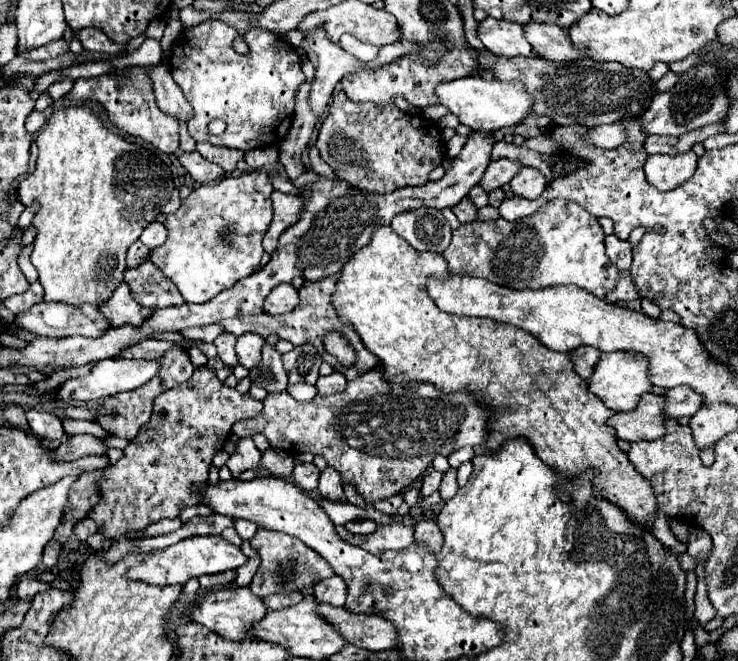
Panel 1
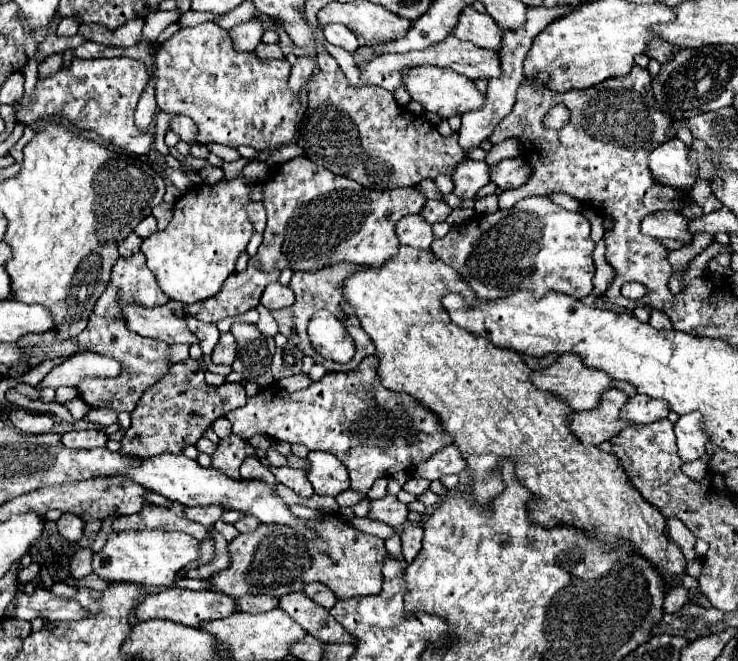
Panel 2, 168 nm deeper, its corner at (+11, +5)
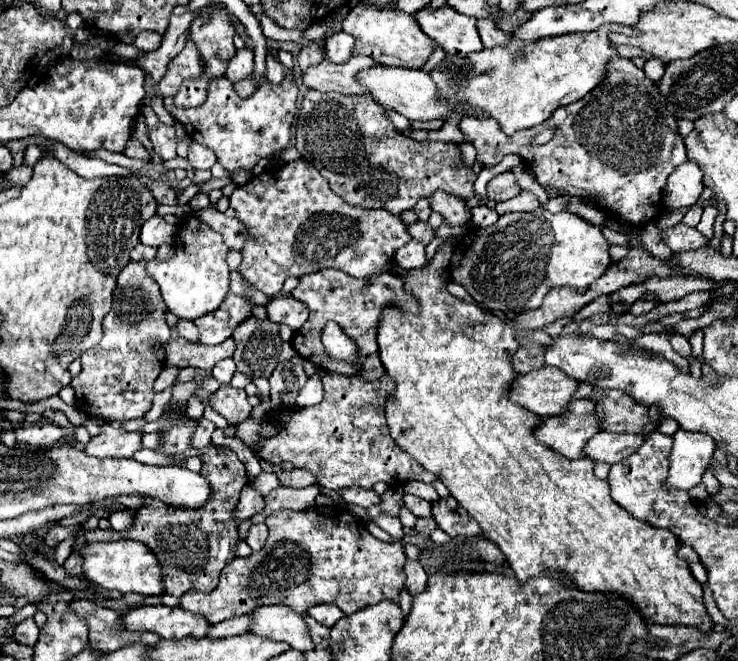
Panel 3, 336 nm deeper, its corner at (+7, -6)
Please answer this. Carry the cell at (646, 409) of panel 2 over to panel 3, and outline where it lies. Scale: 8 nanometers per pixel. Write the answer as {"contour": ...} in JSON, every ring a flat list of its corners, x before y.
{"contour":[[596,433,586,445,584,455,592,461,602,461,608,465,620,463,622,459,630,457,636,447,640,447,644,441,642,435,628,435,628,433]]}

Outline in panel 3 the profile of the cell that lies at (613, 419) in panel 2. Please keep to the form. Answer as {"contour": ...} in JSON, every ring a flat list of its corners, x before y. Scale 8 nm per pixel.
{"contour":[[574,399,574,403,568,403,564,415,542,417,534,427,534,437,568,459,580,459,584,457,582,447,598,431,594,403,590,403,590,399]]}

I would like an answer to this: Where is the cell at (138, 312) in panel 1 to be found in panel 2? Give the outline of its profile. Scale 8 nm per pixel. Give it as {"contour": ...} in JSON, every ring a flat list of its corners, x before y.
{"contour":[[168,302,164,306,142,308,138,304,128,304,122,310,122,318,130,332,140,336,158,338,166,344,196,344,196,336,188,330,186,318,182,316,180,302]]}

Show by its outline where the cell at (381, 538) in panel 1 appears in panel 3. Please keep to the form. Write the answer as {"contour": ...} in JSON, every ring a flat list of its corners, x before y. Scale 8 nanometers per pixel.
{"contour":[[310,507,304,511,278,511,266,519,270,537,266,545,250,557,236,557,220,575,220,583,210,593,188,591,178,607,202,615,208,623,220,623,236,615,246,615,262,605,286,605,304,615,308,607,332,603,346,615,380,601,398,603,404,587,404,543,384,543,370,535,366,521,332,507]]}

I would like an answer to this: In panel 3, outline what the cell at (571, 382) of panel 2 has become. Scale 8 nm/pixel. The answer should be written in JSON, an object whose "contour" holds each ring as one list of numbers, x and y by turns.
{"contour":[[544,365,538,371,518,375,508,389,508,399,538,417,560,415,572,401,578,381,556,367]]}

